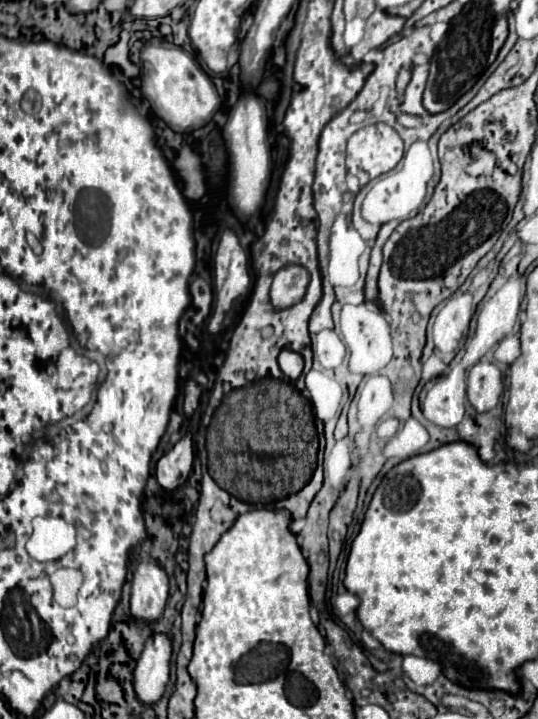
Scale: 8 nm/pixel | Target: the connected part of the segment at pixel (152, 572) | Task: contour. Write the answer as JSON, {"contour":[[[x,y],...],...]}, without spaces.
{"contour":[[[137,561],[131,581],[131,613],[137,621],[155,621],[161,617],[169,595],[169,577],[165,569],[153,561]]]}

